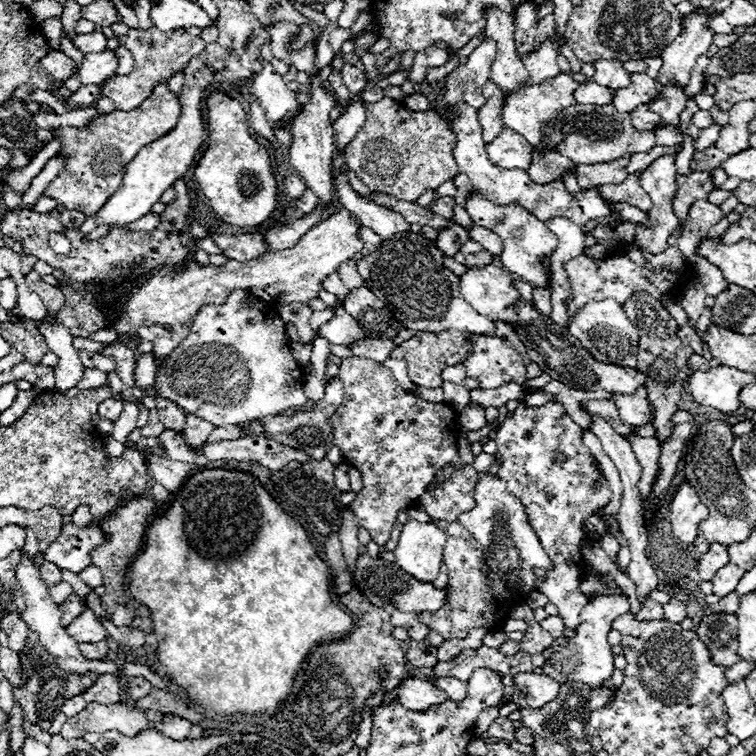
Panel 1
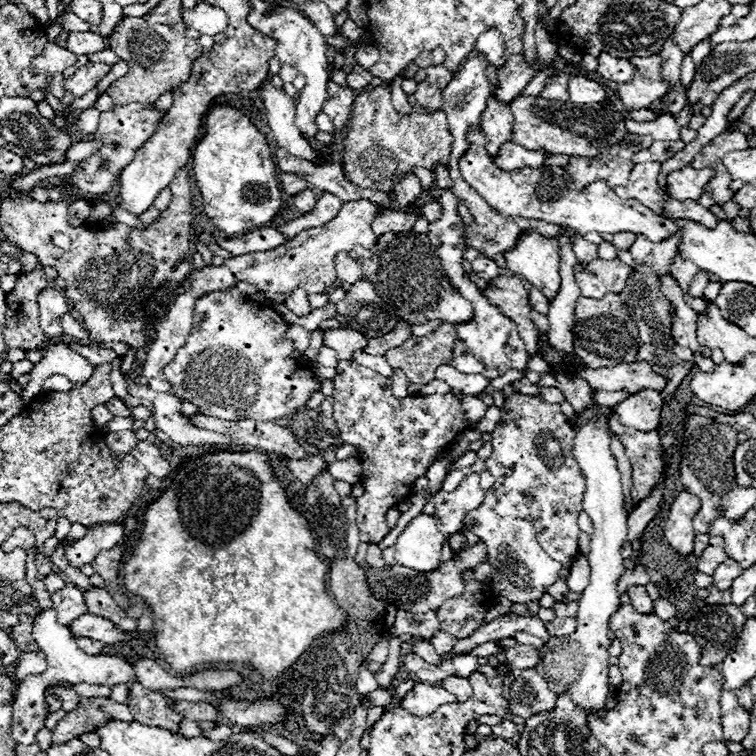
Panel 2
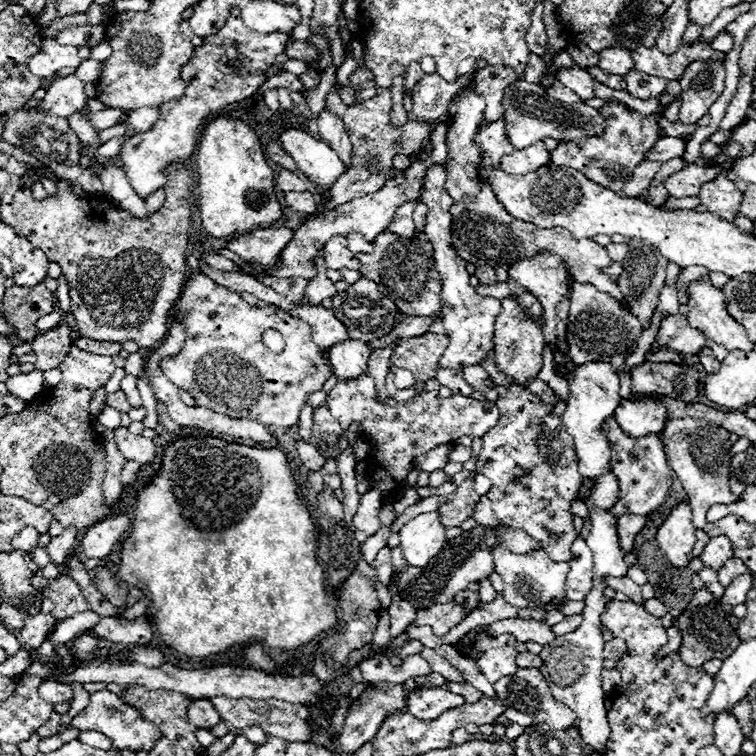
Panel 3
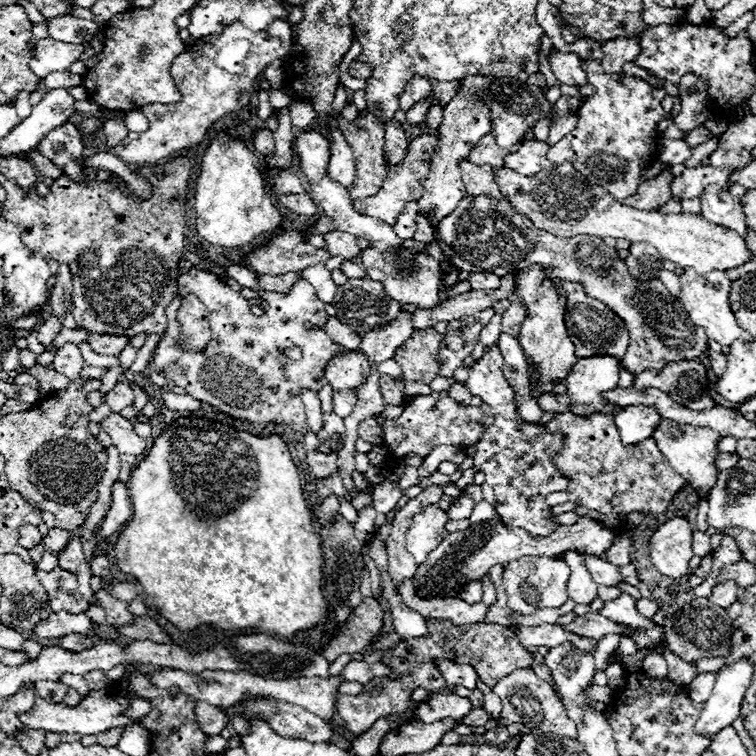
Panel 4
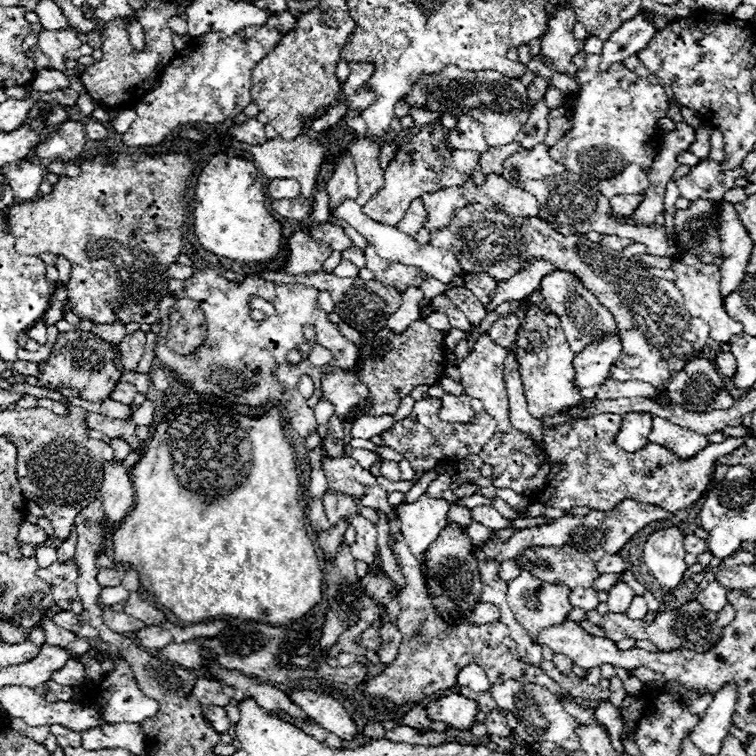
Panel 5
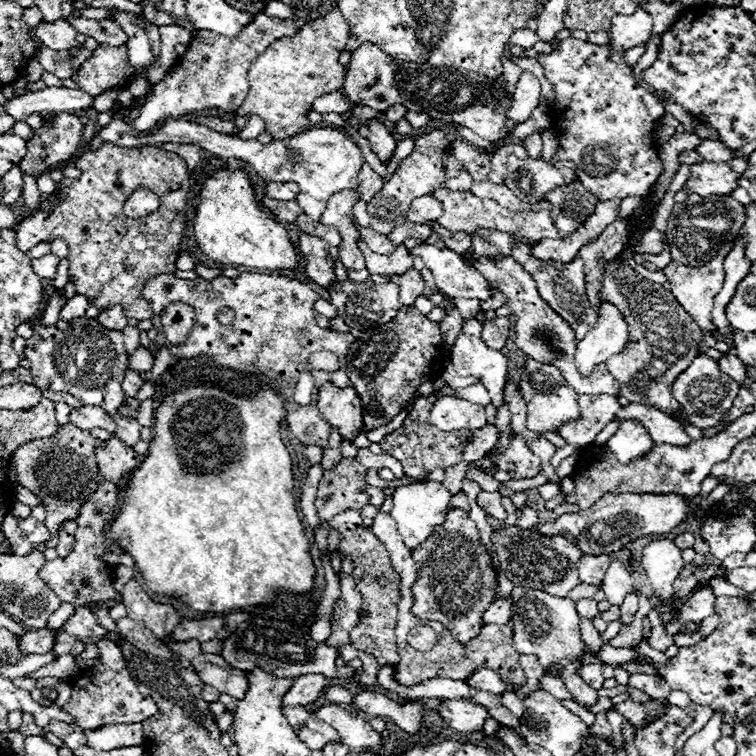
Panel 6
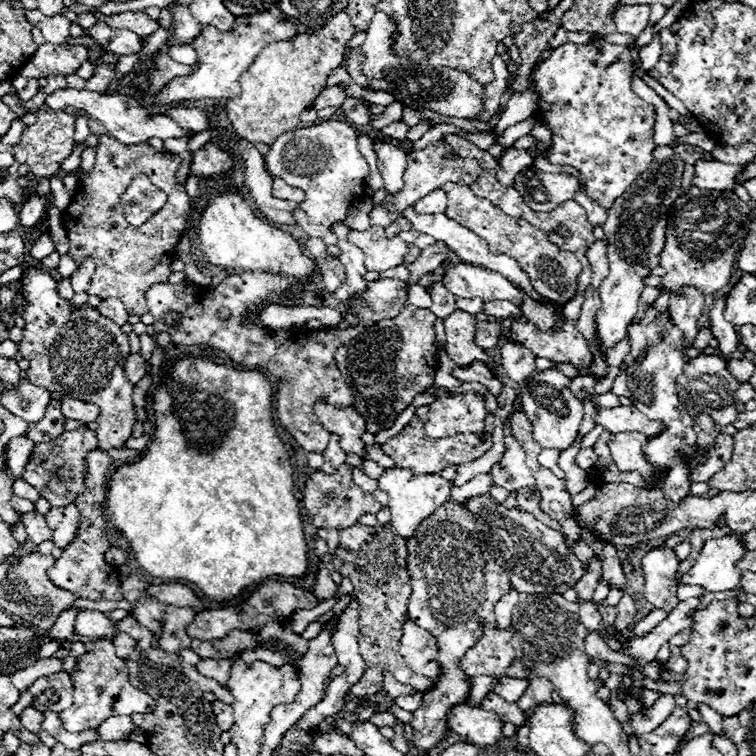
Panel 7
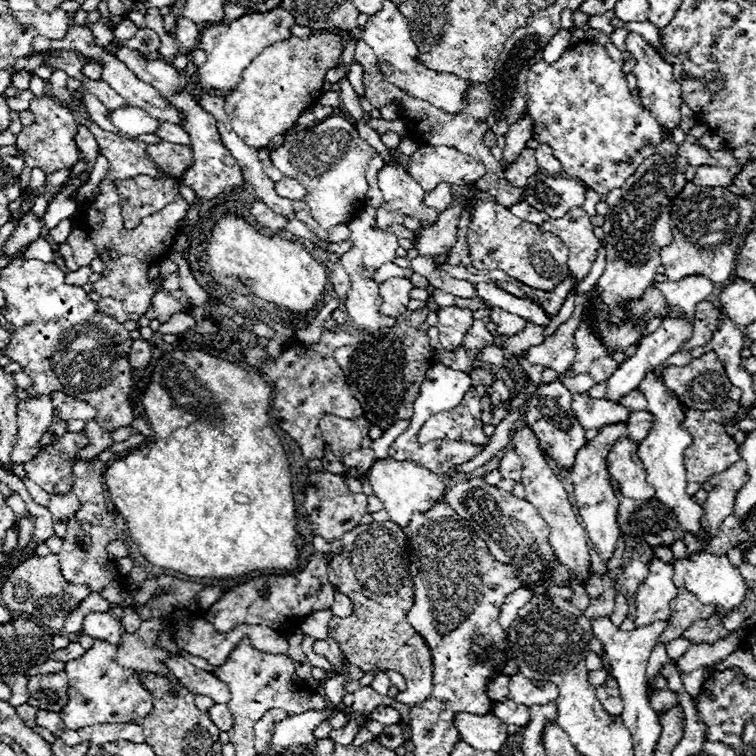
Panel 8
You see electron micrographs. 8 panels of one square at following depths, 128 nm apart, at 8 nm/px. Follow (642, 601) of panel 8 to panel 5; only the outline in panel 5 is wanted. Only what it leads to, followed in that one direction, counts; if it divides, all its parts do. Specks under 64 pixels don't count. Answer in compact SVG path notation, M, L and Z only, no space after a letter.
M668 528L668 530L654 532L646 540L642 560L662 588L674 590L688 568L684 562L684 556L686 556L686 550L684 550L682 530Z

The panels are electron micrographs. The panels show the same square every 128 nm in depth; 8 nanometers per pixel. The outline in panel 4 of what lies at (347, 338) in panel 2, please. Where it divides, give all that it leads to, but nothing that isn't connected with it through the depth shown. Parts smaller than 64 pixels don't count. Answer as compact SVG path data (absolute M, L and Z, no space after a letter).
M348 352L346 356L336 356L334 360L330 360L324 378L334 388L334 392L344 392L362 386L368 374L370 374L368 358L358 352Z

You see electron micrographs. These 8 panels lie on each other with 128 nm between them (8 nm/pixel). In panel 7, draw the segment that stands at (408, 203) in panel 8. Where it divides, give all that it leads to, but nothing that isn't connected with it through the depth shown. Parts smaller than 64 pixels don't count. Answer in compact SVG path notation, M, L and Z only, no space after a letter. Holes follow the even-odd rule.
M376 140L378 170L384 180L384 190L388 194L398 194L404 188L404 170L406 170L406 152L390 142ZM410 206L410 208L402 210L402 216L410 220L410 224L412 224L414 230L432 236L434 240L442 240L442 242L446 242L448 248L454 250L464 262L474 264L474 266L482 266L482 268L488 268L488 270L494 270L494 272L500 272L500 274L506 276L510 282L514 282L514 284L518 284L522 290L526 290L526 294L530 294L534 300L540 300L540 296L538 296L538 292L534 292L534 288L532 288L528 276L518 268L518 264L516 264L510 256L506 256L506 254L498 254L498 256L494 256L492 252L488 252L486 244L484 244L474 232L470 232L468 228L464 228L464 226L460 226L458 222L450 220L446 214L416 214L416 210Z

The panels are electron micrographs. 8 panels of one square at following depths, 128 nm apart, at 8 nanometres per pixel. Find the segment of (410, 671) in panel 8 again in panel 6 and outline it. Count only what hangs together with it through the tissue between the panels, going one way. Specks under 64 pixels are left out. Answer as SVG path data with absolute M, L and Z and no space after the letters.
M342 512L334 516L334 520L328 522L332 528L340 532L340 546L338 554L340 558L350 556L354 558L354 572L352 578L356 582L358 592L362 594L362 616L356 624L356 628L350 632L350 642L354 648L372 654L380 666L398 664L398 652L396 652L396 616L398 616L398 602L400 602L400 576L390 566L390 552L380 542L380 538L374 536L372 528L362 526L362 518L358 512Z

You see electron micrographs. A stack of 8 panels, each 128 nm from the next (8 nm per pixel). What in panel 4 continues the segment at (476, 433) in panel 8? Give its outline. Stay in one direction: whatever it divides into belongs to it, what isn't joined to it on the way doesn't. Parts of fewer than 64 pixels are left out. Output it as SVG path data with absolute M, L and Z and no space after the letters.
M454 384L454 386L448 390L448 396L450 396L452 400L456 400L460 406L470 406L470 400L472 400L472 396L466 392L466 388L464 388L462 384Z

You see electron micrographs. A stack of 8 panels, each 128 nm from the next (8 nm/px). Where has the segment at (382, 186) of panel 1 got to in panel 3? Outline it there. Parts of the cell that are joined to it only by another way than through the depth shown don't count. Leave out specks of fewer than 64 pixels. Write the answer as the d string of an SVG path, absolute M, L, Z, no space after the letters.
M332 88L330 94L326 96L326 108L344 122L344 128L346 128L350 142L352 142L352 168L348 168L340 176L338 184L334 184L334 188L330 192L332 200L328 204L322 202L318 212L328 212L344 202L378 192L384 186L388 172L392 170L394 154L416 156L420 152L426 152L426 146L430 142L430 132L434 128L434 124L424 124L424 122L414 122L414 120L406 122L402 130L392 128L392 124L390 124L392 98L390 98L390 90L384 90L384 88L380 88L372 100L358 101L351 107L346 106L340 100L340 94L336 92L336 88Z

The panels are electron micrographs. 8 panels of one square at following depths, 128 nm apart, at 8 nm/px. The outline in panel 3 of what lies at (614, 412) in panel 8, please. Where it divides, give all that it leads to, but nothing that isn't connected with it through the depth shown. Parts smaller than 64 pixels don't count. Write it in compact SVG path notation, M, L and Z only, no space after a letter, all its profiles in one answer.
M668 420L662 430L662 444L670 468L682 482L688 502L692 506L692 522L696 528L704 528L706 512L716 502L734 502L728 488L730 478L730 432L718 428L718 424L706 424L706 420Z

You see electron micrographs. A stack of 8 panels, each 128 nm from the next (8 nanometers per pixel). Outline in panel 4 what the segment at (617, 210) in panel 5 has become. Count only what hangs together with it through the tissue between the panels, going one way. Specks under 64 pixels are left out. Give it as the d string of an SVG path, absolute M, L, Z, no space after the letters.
M666 170L664 174L644 180L638 186L638 192L626 200L620 200L626 206L638 208L638 210L658 210L662 204L666 204L672 198L670 192L670 184L672 184L672 174L670 170Z

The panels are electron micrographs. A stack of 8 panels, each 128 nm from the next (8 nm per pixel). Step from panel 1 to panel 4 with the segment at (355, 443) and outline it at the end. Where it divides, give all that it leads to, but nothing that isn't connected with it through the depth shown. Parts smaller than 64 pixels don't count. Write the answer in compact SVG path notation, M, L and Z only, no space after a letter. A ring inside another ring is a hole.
M334 392L332 402L334 402L334 414L344 418L352 412L356 404L356 392ZM430 392L426 396L416 396L400 418L380 420L380 426L384 432L382 442L390 458L404 458L410 452L426 458L438 446L462 446L462 448L476 446L486 428L492 426L492 422L494 416L486 404L458 408L454 400L450 400L448 396L442 396L440 392ZM458 496L458 498L454 498L454 502L452 502L452 506L448 508L446 514L448 514L450 520L462 520L462 518L470 518L472 508L474 508L474 502L470 498ZM366 506L364 510L358 512L358 522L354 524L354 528L360 530L360 532L372 532L376 528L374 526L374 518L376 518L376 510L370 508L370 506Z

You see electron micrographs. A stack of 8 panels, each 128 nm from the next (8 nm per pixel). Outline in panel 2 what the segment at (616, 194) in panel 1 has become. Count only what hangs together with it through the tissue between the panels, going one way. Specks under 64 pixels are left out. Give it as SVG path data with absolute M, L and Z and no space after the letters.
M658 162L634 164L628 186L617 186L614 187L614 190L620 198L634 198L656 214L664 214L664 216L672 216L672 218L690 218L690 220L702 222L706 228L714 228L716 216L710 210L706 210L704 206L700 206L694 200L680 202L680 200L664 194L662 188L658 188L658 184L656 184L658 172L660 172Z

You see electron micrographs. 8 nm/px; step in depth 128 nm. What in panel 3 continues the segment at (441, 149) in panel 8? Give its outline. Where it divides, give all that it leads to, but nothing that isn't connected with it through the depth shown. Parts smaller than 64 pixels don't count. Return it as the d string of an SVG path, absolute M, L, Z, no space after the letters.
M416 156L416 158L412 158L412 164L406 170L396 170L394 168L390 172L390 178L386 180L386 184L378 192L368 194L364 198L354 198L354 200L338 206L332 212L314 216L312 220L308 220L306 224L302 224L300 228L294 230L294 238L286 246L286 252L282 252L284 266L282 268L276 268L276 270L268 270L268 272L272 276L276 276L276 278L300 276L300 278L306 278L308 280L308 278L312 278L316 274L314 268L312 268L314 256L318 254L320 246L324 246L326 240L330 240L332 236L336 236L336 234L346 236L350 232L360 232L362 236L366 236L368 242L372 242L380 232L384 232L388 228L388 224L392 222L392 218L396 214L396 208L400 204L420 198L420 194L422 194L422 182L426 178L426 168L428 168L426 162L420 156Z

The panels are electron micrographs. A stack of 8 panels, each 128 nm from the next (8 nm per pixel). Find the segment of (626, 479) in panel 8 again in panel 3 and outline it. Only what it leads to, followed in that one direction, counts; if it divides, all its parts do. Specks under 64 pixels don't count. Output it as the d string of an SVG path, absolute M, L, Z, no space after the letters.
M650 396L640 402L622 400L622 404L614 410L614 420L632 438L660 434L666 422L666 406L658 398Z

